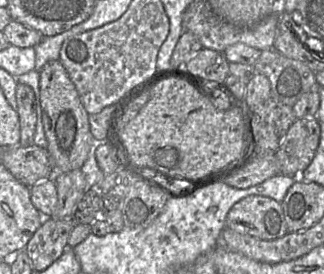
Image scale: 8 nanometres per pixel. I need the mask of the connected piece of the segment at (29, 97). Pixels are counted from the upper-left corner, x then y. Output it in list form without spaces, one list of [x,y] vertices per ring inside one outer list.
[[[18,83],[16,88],[17,112],[20,120],[21,147],[34,145],[34,134],[37,122],[37,108],[33,89]]]

